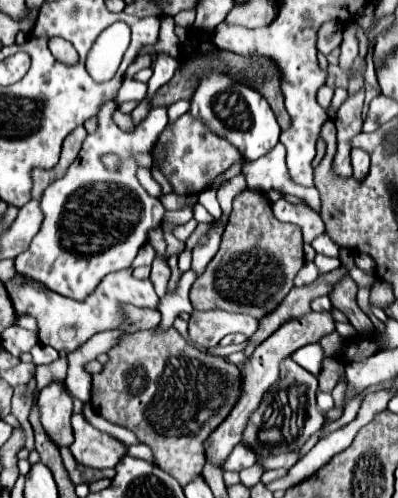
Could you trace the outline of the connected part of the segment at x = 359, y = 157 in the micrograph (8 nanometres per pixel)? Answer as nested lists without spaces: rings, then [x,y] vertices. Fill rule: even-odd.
[[[353,149],[351,151],[351,163],[353,163],[353,177],[363,179],[369,173],[369,155],[363,149]]]

